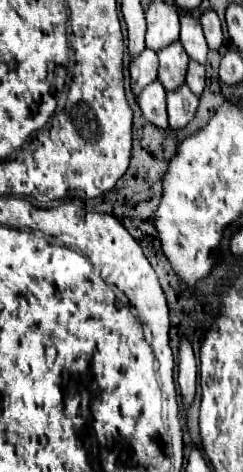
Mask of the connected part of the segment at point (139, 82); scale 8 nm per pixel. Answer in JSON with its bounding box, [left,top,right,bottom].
[130,50,158,96]

